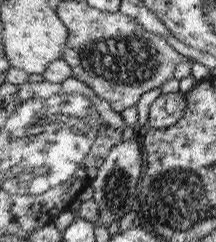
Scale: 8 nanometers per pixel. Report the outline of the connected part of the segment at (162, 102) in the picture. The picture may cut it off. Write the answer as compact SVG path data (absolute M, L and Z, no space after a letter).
M164 93L154 99L147 111L150 128L174 125L184 114L186 99L182 93Z

